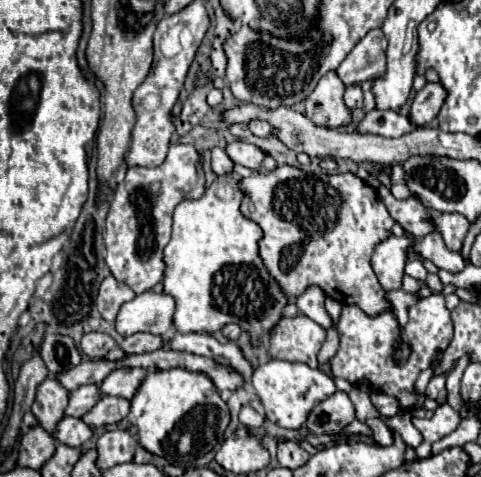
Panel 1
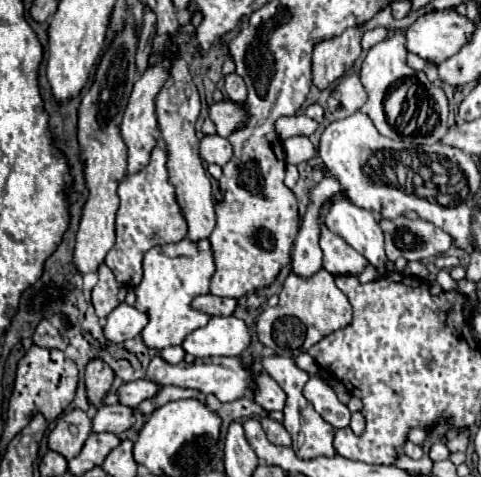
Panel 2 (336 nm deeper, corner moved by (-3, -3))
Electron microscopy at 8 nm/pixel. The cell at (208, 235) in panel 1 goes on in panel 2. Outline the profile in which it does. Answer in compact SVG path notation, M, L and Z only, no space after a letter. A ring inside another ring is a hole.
M183 239L179 243L153 247L143 259L143 271L145 271L143 281L135 287L137 295L135 307L149 315L149 323L141 333L147 347L159 351L169 345L181 345L185 335L209 323L211 315L195 311L195 307L191 307L195 297L209 293L211 275L215 273L215 261L209 239L199 241ZM187 261L189 265L185 265Z

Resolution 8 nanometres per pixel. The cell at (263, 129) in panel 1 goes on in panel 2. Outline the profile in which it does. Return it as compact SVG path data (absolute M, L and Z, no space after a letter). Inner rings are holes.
M231 73L231 75L225 77L225 91L227 91L227 95L229 95L229 99L231 99L233 103L243 105L243 103L247 101L245 83L243 83L243 79L241 79L239 75L235 75L235 73Z

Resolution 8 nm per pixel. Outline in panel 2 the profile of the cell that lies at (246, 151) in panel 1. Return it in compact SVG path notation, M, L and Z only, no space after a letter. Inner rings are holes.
M207 135L205 139L201 139L201 159L205 159L207 163L217 163L223 167L223 163L231 159L231 151L231 143L219 135Z

